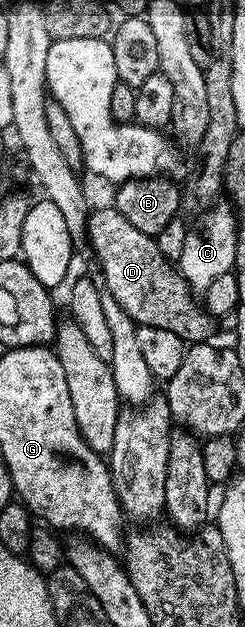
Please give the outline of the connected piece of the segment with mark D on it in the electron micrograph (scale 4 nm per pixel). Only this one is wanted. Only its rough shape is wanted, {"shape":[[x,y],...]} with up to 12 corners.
{"shape":[[115,208],[89,215],[103,286],[137,326],[201,344],[214,319]]}

